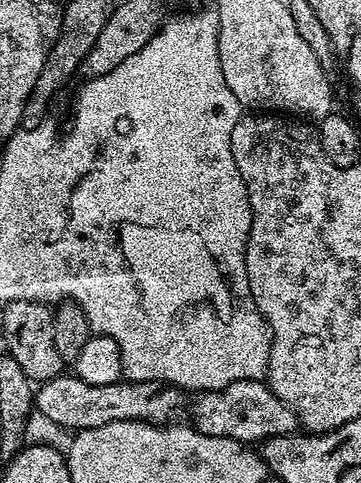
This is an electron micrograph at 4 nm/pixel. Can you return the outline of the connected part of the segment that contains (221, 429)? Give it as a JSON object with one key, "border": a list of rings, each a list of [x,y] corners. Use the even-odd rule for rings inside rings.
{"border":[[[264,380],[230,382],[230,386],[216,392],[197,392],[191,399],[190,424],[203,436],[225,436],[245,446],[252,446],[275,436],[291,436],[298,428],[294,410],[290,410],[290,406],[286,406],[278,394],[269,390]]]}

